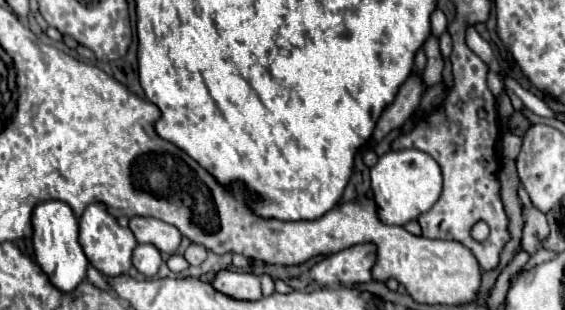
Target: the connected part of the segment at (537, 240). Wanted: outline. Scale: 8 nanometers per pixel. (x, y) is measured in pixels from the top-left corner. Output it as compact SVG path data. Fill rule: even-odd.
M519 190L519 198L523 202L523 220L525 220L521 244L523 244L523 250L533 256L537 248L547 240L549 226L547 226L547 218L539 210L533 208L529 194L525 190Z

